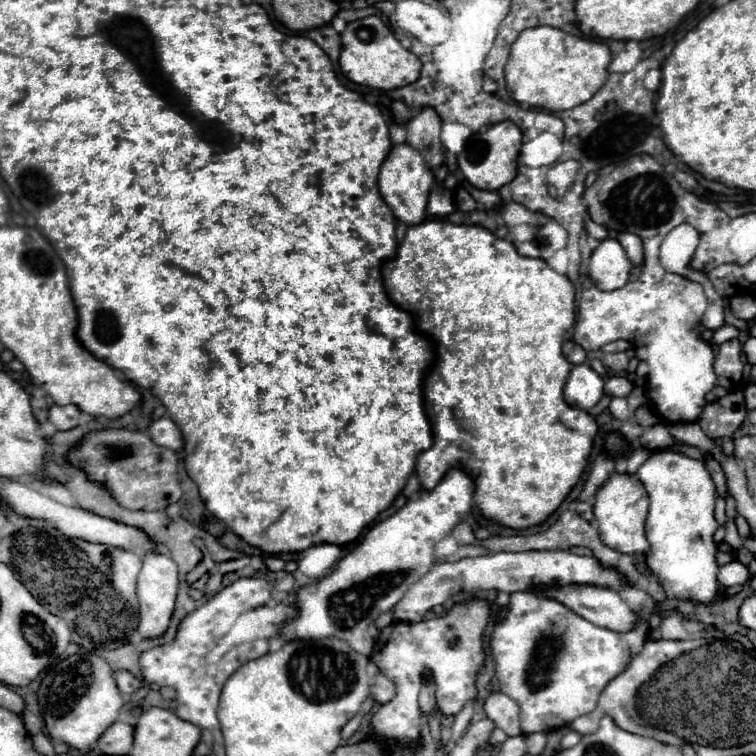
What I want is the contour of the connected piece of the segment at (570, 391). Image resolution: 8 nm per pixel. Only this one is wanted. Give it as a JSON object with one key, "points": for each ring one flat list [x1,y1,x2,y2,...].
{"points":[[576,364,564,386,564,400,580,410,590,410,604,396,604,380,588,366]]}

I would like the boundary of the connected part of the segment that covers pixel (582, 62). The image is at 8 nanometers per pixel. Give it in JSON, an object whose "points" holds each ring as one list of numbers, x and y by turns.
{"points":[[536,26,522,30,510,48,506,62,506,88,518,104,546,108,552,112,570,110,588,102,608,80,610,48,602,40,580,38,558,28]]}

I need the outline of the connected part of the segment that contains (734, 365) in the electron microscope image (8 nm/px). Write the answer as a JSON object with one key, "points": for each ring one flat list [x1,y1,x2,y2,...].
{"points":[[738,338,720,344,718,356,714,360,714,370,720,386,726,386,732,390,736,388,736,384,740,384,744,362,742,362,742,344]]}

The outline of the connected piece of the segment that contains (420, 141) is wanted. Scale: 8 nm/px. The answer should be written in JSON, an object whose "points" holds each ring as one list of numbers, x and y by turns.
{"points":[[422,108,406,122,408,144,416,148,430,168,438,168,444,162,444,148,440,142,442,120,434,108]]}

